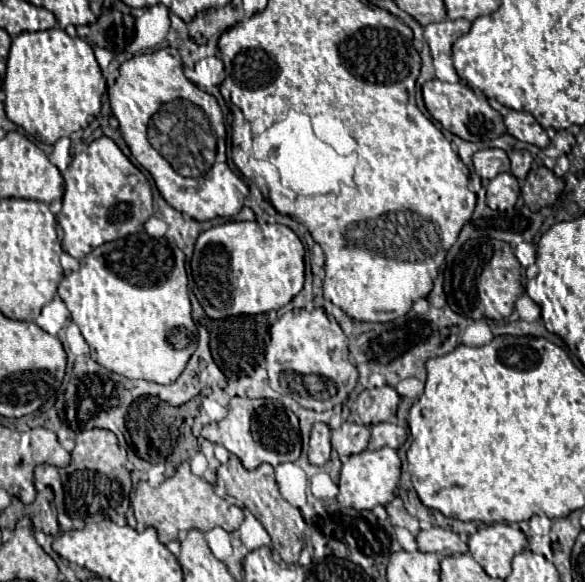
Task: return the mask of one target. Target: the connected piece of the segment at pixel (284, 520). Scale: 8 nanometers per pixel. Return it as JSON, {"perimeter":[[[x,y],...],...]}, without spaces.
{"perimeter":[[[231,455],[229,461],[218,468],[217,480],[222,481],[225,485],[227,495],[231,495],[239,503],[243,503],[245,509],[249,509],[261,521],[261,525],[265,527],[265,531],[269,533],[269,537],[273,541],[271,549],[277,551],[285,563],[297,563],[299,553],[305,545],[304,531],[308,524],[301,511],[281,497],[281,493],[277,489],[275,475],[273,475],[273,467],[269,463],[263,463],[257,469],[249,471],[241,465],[241,461],[235,455]]]}

